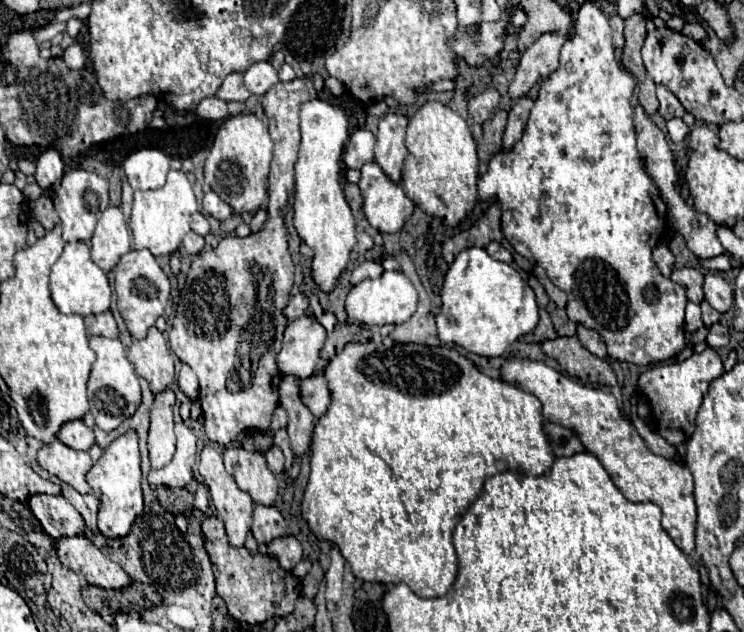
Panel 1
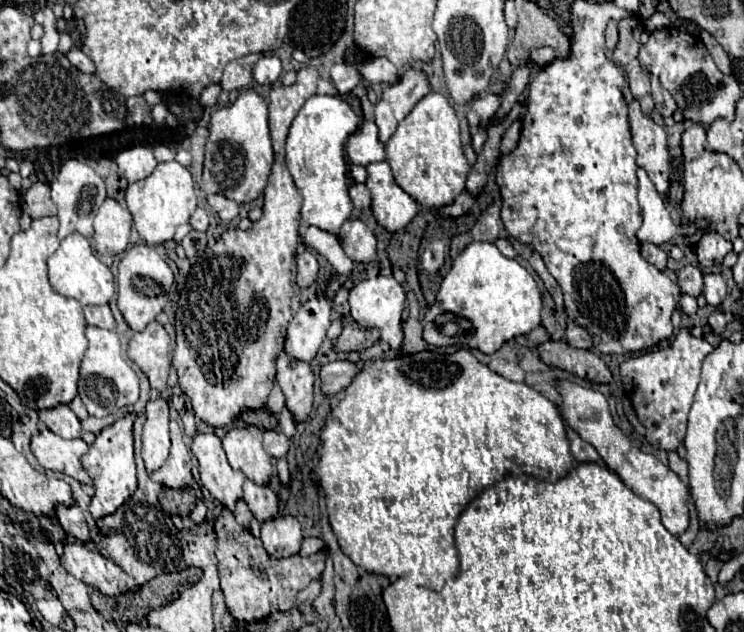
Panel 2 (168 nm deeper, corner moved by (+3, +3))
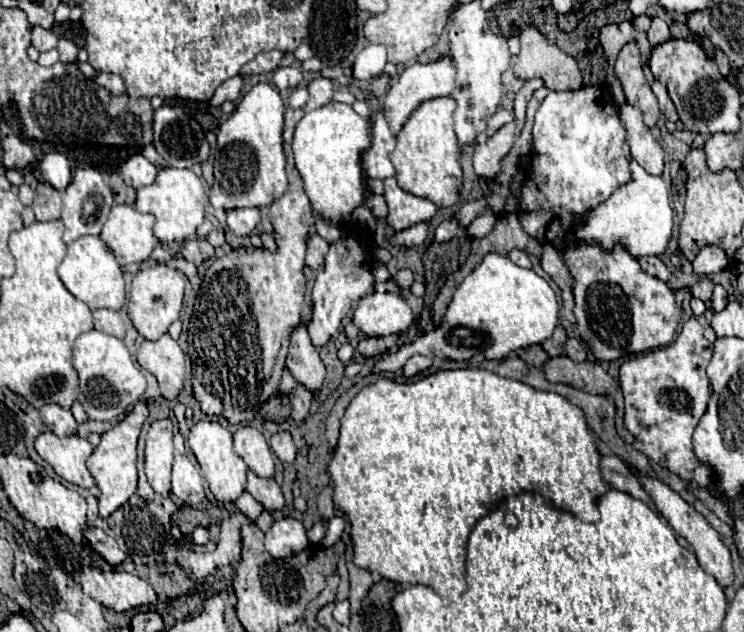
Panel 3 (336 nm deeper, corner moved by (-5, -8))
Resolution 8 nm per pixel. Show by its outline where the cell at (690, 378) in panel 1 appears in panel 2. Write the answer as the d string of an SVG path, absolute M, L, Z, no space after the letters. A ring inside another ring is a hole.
M682 327L668 343L668 347L646 351L638 357L628 357L620 363L620 379L628 393L636 417L646 427L646 439L652 447L676 451L684 443L686 419L692 397L700 383L700 365L714 347L704 337L694 337Z

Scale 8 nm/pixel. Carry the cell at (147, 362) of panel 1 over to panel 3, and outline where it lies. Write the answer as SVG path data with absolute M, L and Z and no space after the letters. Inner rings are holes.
M164 334L154 342L144 340L136 358L142 368L154 374L162 396L166 400L174 400L184 382L184 352L170 334Z

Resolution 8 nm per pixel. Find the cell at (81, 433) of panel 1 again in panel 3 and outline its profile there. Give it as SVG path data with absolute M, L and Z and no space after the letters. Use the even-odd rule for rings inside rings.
M48 404L48 406L40 408L40 418L48 426L48 430L52 430L56 436L76 434L78 424L76 424L70 410L64 410L64 408L56 406L56 404Z

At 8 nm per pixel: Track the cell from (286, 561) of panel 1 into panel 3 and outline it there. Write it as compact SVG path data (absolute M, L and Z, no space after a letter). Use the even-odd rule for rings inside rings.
M280 518L266 532L266 548L270 556L288 558L308 548L308 536L302 522L294 518Z

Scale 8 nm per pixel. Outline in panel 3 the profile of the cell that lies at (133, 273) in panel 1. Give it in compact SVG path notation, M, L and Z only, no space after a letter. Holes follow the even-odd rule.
M154 264L140 268L130 284L130 298L128 298L128 316L138 330L140 336L146 340L158 340L162 334L168 332L168 326L178 320L180 308L184 298L184 274L168 268L166 264Z

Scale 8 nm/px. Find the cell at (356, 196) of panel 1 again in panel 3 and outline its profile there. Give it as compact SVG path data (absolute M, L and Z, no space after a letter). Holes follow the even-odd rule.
M368 196L368 198L364 200L364 206L368 206L376 218L386 218L386 214L388 214L384 196Z

